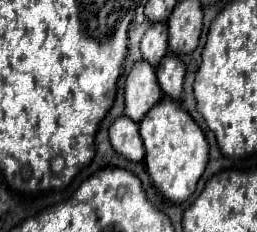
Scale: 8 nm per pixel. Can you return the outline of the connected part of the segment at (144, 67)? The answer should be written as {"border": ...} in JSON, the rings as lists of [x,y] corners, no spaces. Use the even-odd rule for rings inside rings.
{"border":[[[145,60],[135,62],[125,80],[125,116],[139,122],[161,96],[155,68]]]}

